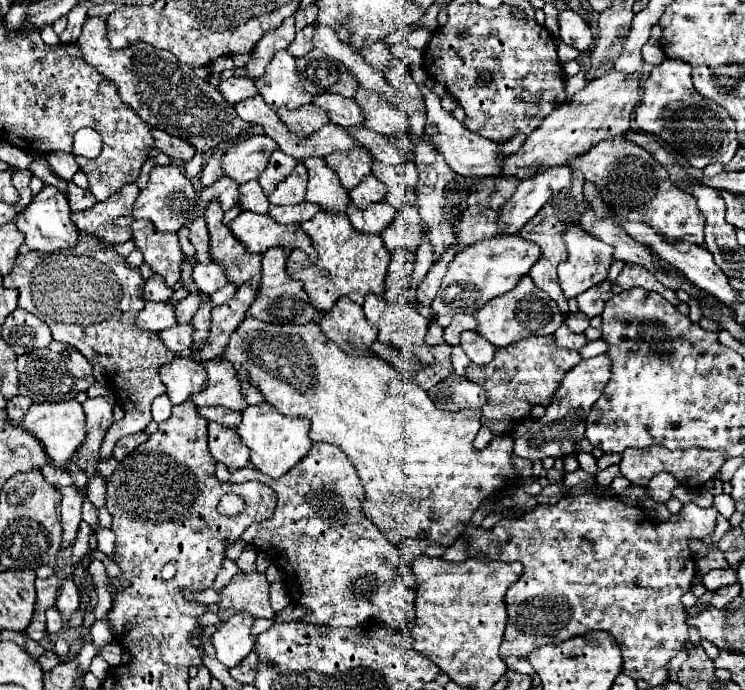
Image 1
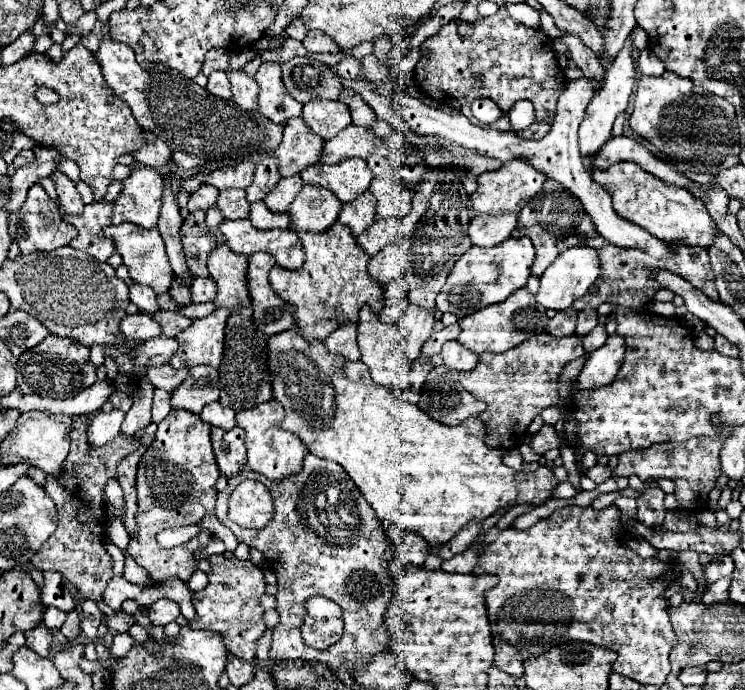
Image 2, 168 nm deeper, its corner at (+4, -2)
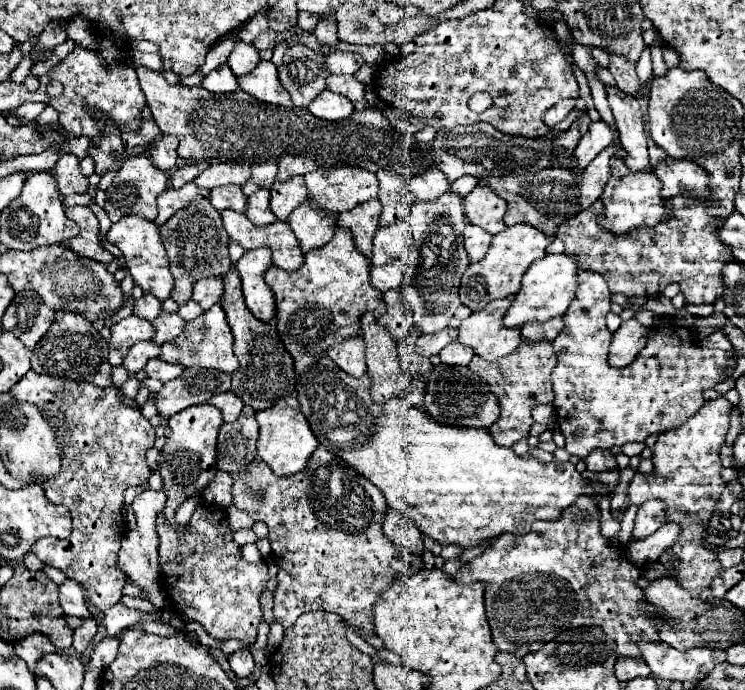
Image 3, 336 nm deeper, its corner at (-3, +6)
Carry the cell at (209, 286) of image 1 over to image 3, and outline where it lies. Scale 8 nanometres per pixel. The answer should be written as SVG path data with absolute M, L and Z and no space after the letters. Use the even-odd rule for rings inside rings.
M202 278L194 284L192 300L202 306L202 310L210 310L214 304L220 302L224 294L222 278Z

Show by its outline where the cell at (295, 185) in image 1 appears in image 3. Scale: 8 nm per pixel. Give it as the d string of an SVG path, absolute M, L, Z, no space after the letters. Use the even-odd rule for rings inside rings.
M294 176L294 180L288 180L284 184L274 184L270 192L272 192L270 210L280 222L286 222L292 210L298 208L308 196L304 176Z

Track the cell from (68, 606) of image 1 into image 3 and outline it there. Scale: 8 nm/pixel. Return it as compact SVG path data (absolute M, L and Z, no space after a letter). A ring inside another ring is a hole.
M86 618L84 624L74 630L74 644L72 646L76 648L76 652L86 652L88 646L90 646L90 642L94 640L96 632L98 632L96 622L92 618Z

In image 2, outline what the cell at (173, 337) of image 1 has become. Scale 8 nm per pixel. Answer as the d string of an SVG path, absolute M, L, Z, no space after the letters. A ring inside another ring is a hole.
M157 336L147 340L137 356L135 356L135 364L139 366L161 366L165 364L177 350L177 340L175 338L165 338L165 336Z

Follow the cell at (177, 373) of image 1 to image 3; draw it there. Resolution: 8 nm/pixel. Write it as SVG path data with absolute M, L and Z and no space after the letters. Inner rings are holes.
M152 358L152 360L148 360L144 372L146 372L148 378L156 378L156 380L160 380L160 382L166 382L166 380L172 380L174 376L180 376L180 374L182 374L182 366L166 364L166 362L160 360L160 358Z

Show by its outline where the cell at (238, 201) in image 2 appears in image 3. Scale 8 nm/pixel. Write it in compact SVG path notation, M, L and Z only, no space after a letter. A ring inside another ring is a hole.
M226 184L210 190L210 204L222 212L222 210L236 210L236 212L246 212L246 196L242 194L240 186L236 184Z

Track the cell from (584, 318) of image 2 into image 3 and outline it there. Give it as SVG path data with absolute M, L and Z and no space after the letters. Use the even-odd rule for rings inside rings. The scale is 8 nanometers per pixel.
M578 268L578 288L572 304L562 314L564 328L554 338L554 352L558 364L552 372L552 390L554 390L554 410L560 432L566 438L566 452L584 460L594 448L612 448L626 442L644 442L650 434L666 432L684 424L698 408L704 404L702 390L714 388L724 382L722 374L728 372L725 352L720 349L708 349L697 346L690 338L686 328L678 326L658 326L650 330L650 340L638 358L626 368L612 368L608 365L608 346L612 342L612 332L606 328L606 314L610 312L610 290L606 280L590 270Z

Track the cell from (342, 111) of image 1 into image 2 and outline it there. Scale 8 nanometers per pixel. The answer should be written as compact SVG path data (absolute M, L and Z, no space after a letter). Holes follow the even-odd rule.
M311 100L303 106L301 116L323 140L335 138L351 124L351 112L339 100Z

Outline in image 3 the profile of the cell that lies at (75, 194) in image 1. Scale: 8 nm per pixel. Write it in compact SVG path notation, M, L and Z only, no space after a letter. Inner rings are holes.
M64 154L54 166L54 178L62 196L84 194L88 190L88 178L80 172L80 162L74 154Z

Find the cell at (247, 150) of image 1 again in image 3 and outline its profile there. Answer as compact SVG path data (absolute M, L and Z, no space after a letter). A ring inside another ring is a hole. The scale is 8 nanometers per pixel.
M216 162L210 164L196 180L198 188L216 188L224 184L244 184L250 176L250 166L248 164L226 164L226 162Z

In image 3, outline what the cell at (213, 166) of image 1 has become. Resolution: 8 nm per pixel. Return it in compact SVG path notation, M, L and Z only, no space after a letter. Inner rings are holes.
M190 162L190 164L180 164L170 172L170 186L180 188L186 182L192 182L196 176L200 176L202 170L206 170L206 162Z

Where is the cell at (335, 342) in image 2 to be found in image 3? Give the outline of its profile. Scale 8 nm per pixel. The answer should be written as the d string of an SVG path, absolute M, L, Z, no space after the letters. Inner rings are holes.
M356 336L356 338L344 340L342 344L336 344L336 348L330 348L328 356L346 374L350 374L354 378L362 378L366 374L364 350L366 350L366 346L362 344L362 336Z

